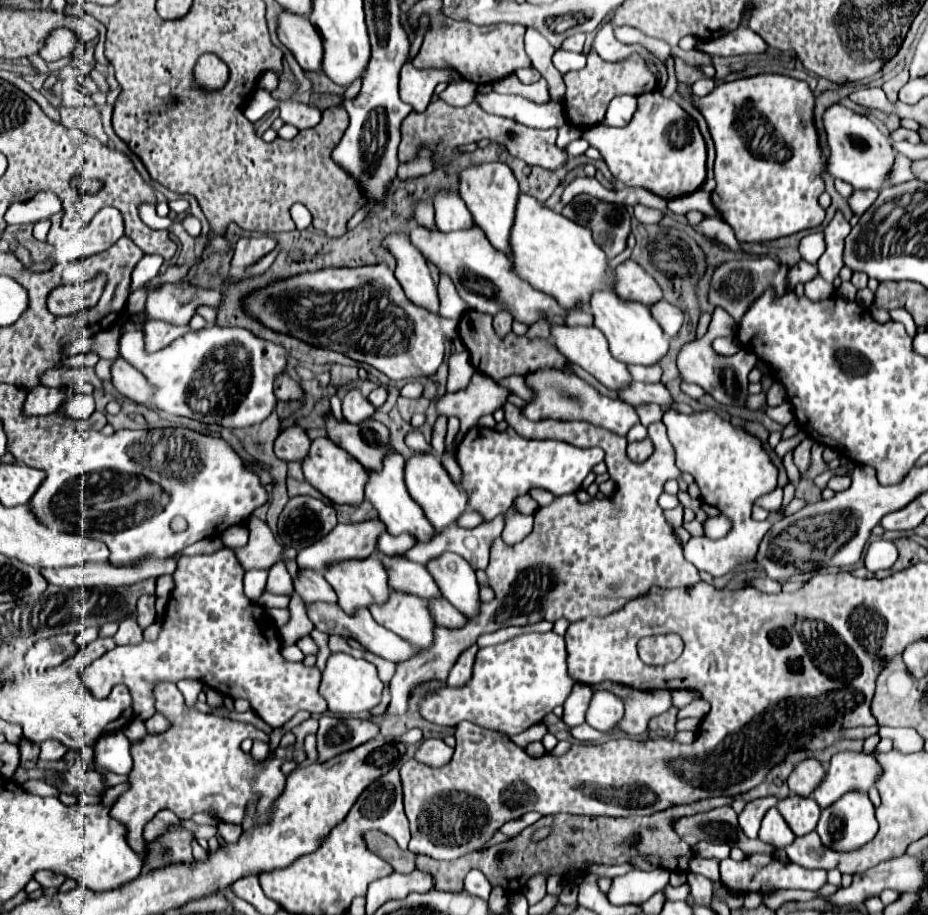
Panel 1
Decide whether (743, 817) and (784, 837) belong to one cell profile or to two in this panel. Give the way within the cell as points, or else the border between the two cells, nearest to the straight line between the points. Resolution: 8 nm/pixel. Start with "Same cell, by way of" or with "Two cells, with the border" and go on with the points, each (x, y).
Two cells, with the border (758, 839), (758, 832), (762, 820), (766, 815), (766, 812), (770, 808), (777, 807)

